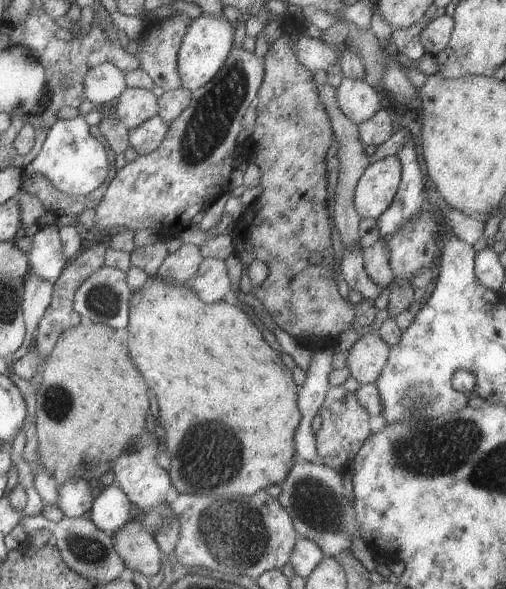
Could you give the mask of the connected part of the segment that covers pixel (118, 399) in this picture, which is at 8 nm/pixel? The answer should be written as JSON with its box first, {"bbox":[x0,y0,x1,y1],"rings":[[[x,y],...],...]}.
{"bbox":[36,324,152,485],"rings":[[[80,324],[62,335],[54,353],[46,359],[44,378],[36,392],[38,441],[41,461],[55,476],[58,485],[68,483],[74,477],[98,483],[100,477],[115,469],[132,443],[146,435],[152,407],[150,387],[142,371],[134,365],[124,343],[116,337],[116,330],[106,324]]]}

